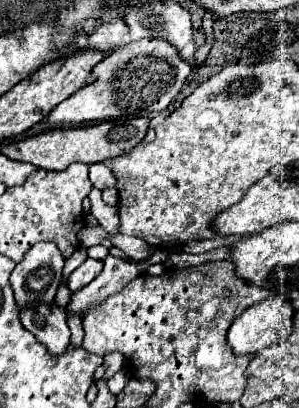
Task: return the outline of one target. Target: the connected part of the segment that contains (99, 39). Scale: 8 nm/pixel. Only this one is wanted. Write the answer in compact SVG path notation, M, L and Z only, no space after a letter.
M110 18L100 22L88 34L88 46L98 50L114 50L128 42L128 26L120 18Z

